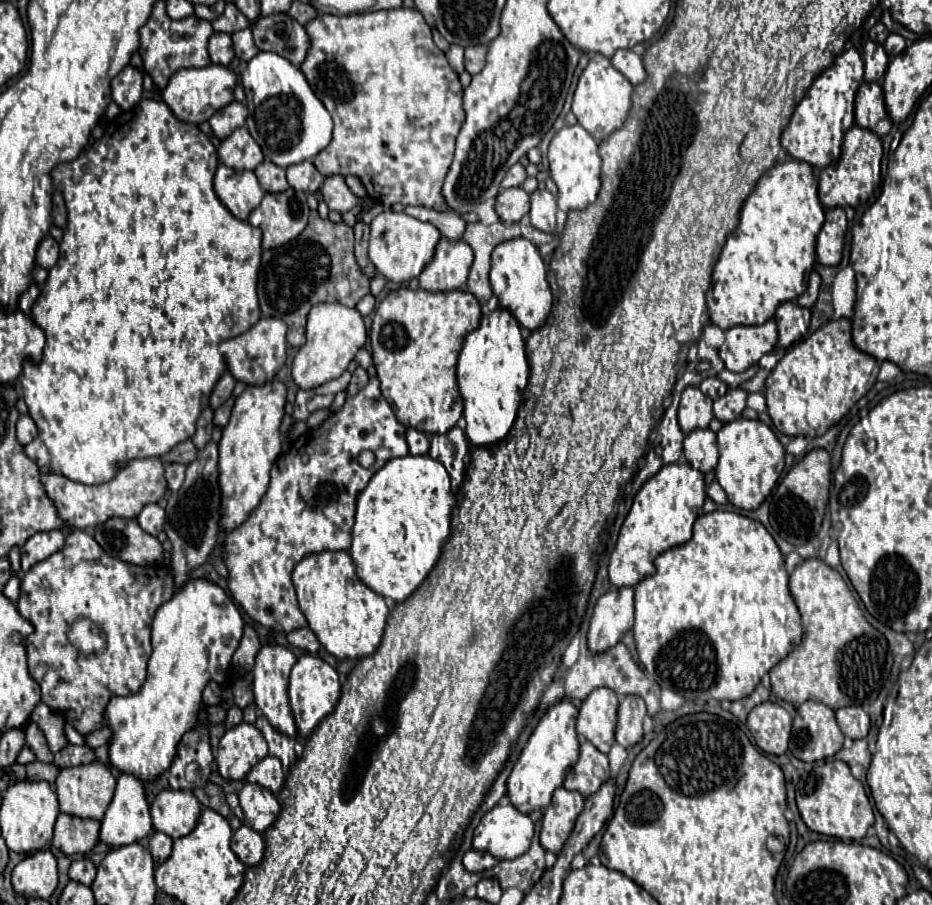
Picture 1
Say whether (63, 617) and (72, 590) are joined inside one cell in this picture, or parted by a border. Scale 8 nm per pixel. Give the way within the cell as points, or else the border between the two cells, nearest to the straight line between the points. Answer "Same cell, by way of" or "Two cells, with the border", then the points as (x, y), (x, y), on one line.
Same cell, by way of (68, 603)

